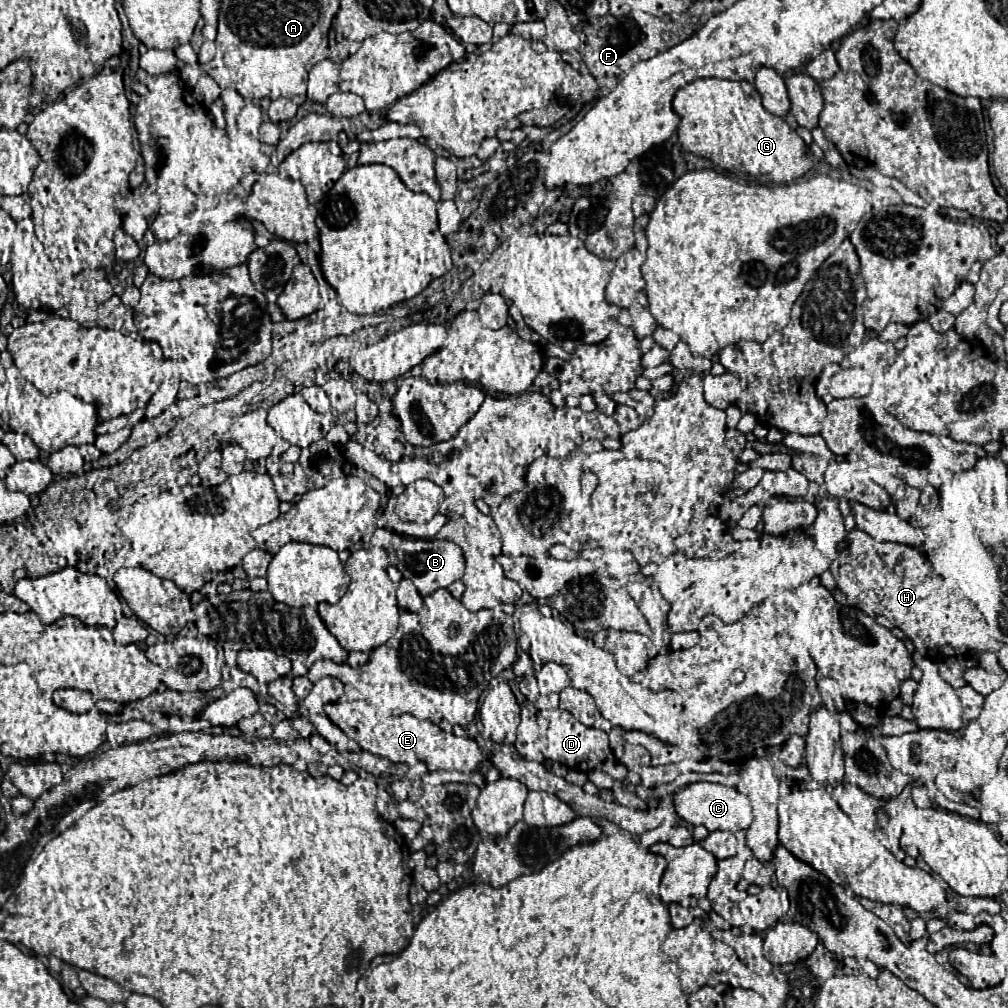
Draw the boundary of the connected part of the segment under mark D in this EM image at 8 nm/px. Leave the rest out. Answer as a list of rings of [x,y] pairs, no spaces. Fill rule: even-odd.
[[[562,709],[538,711],[536,725],[540,729],[540,753],[542,753],[544,761],[556,761],[556,763],[564,765],[566,769],[574,769],[574,771],[588,775],[588,771],[606,765],[610,759],[608,735],[604,731],[590,729],[590,727],[578,723],[568,711],[562,711]]]

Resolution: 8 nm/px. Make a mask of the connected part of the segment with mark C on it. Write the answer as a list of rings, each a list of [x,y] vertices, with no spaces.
[[[692,783],[680,789],[674,795],[674,807],[676,813],[690,825],[704,825],[708,831],[746,831],[750,823],[754,821],[752,815],[752,803],[744,793],[740,793],[736,787],[726,787],[718,783]]]

